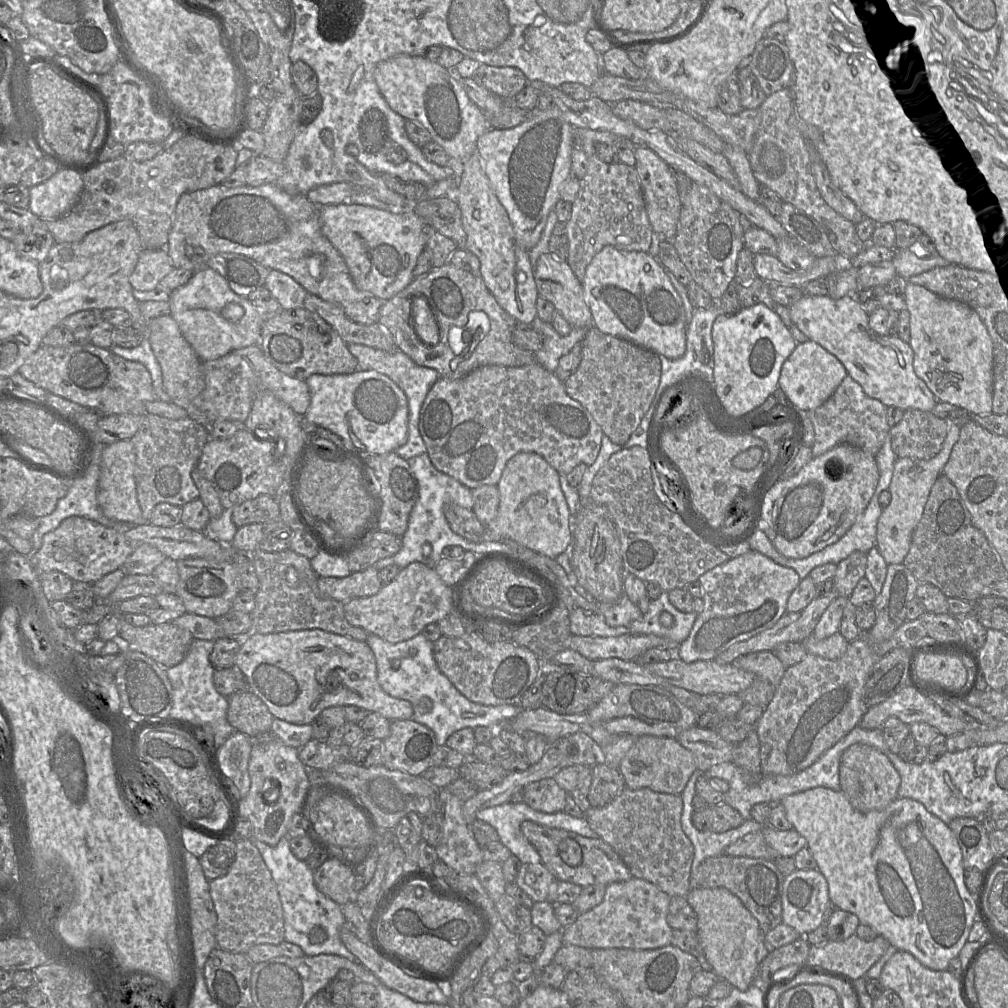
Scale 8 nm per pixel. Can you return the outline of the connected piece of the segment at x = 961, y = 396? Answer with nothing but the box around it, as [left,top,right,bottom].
[904,282,993,415]

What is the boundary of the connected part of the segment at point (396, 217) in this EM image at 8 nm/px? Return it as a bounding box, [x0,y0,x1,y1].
[319,203,426,301]

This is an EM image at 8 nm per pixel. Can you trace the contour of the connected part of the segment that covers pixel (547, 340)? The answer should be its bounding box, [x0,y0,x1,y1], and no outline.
[531,316,587,373]

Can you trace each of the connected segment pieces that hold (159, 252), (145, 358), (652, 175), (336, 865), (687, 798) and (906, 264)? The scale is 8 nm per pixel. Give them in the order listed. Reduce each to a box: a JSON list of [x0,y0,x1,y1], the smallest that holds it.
[[129,249,173,291],[111,332,172,402],[635,147,682,240],[313,859,355,905],[681,769,764,871],[892,249,950,279]]

